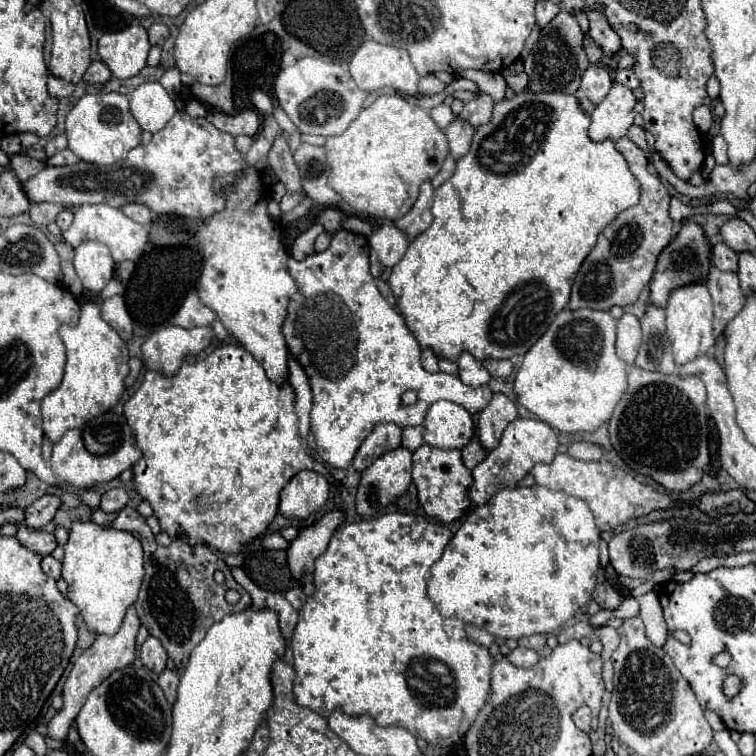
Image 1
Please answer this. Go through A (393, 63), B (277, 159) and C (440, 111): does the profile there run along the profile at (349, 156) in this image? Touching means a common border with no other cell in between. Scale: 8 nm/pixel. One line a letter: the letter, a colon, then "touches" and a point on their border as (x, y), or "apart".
A: touches (384, 87)
B: touches (287, 144)
C: touches (436, 123)

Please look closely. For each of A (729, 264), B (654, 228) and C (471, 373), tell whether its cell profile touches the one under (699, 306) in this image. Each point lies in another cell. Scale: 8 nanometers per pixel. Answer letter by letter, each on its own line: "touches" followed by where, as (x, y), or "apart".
A: apart
B: apart
C: apart

